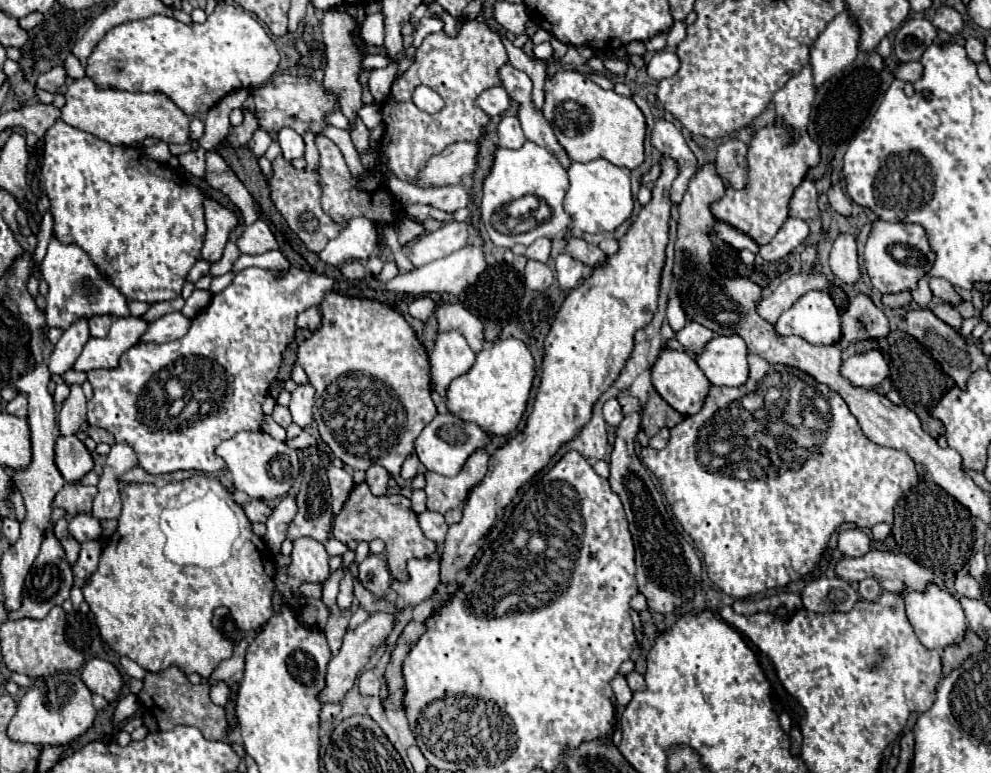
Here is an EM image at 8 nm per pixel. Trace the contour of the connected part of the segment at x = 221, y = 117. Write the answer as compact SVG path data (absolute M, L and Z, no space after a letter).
M235 90L227 94L223 100L219 100L205 116L205 134L199 140L199 145L207 152L217 152L219 144L225 140L231 124L229 124L229 114L233 108L241 108L245 100L249 98L247 90Z

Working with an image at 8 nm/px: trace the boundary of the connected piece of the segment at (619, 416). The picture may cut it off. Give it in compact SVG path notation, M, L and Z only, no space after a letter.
M607 400L603 406L603 416L609 426L619 426L623 420L623 410L617 400Z

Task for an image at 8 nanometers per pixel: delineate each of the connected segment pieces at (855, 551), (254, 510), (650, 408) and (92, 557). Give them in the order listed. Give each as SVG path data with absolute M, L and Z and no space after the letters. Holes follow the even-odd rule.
M861 528L841 530L837 548L841 550L843 556L863 556L867 554L867 550L871 550L871 538ZM867 540L869 540L869 546L867 546Z
M251 500L247 506L245 506L245 514L251 522L267 522L267 518L271 516L273 508L269 504L265 504L263 500Z
M655 388L649 390L649 400L643 408L643 416L641 416L641 428L645 430L645 434L649 438L653 438L661 428L673 428L675 424L679 424L685 416L679 414L675 408L671 408Z
M83 542L81 544L81 552L79 558L73 566L75 572L75 586L83 588L87 584L87 580L91 578L91 574L97 570L99 564L99 556L101 556L101 544L95 542Z

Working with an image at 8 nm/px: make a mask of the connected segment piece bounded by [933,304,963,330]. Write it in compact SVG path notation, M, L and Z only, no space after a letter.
M939 304L933 312L935 312L937 318L941 318L943 322L947 322L947 324L949 324L951 328L955 328L955 330L959 330L961 324L963 324L961 314L959 314L953 306L949 306L949 304Z

